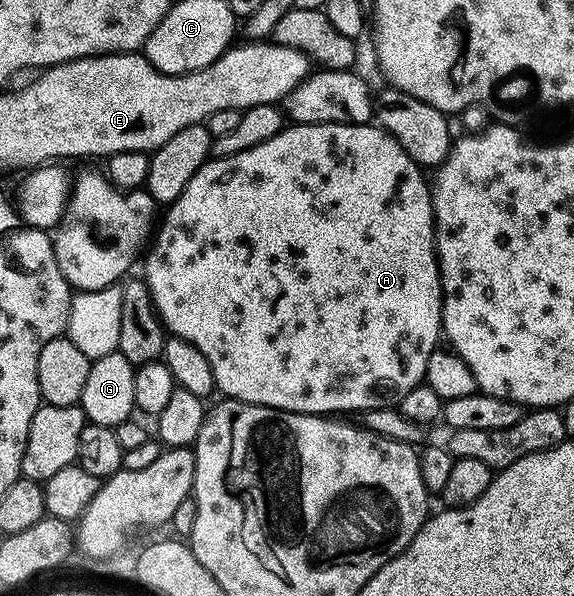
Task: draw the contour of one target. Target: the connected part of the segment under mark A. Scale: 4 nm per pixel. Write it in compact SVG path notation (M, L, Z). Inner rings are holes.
M370 122L370 123L367 123L367 124L293 124L293 125L292 125L292 126L286 126L286 127L284 127L284 128L282 128L282 130L281 130L281 132L280 132L280 133L279 133L279 134L275 134L275 138L267 138L267 142L259 142L259 146L251 146L251 147L250 147L250 148L248 148L248 149L247 149L247 150L243 150L243 151L242 151L242 152L240 152L240 153L239 153L239 154L235 154L235 155L234 155L234 156L228 156L228 157L227 157L227 158L223 158L223 159L222 159L222 160L219 160L219 159L216 159L216 158L213 158L213 159L210 159L210 160L209 160L209 161L208 161L208 162L206 162L206 164L204 164L204 166L203 166L203 167L201 167L201 169L199 169L199 170L198 170L198 171L197 171L197 173L196 173L196 174L195 174L195 178L191 178L191 182L187 182L187 186L186 186L186 187L185 187L185 189L184 189L184 190L183 190L183 194L179 194L179 198L178 198L178 199L177 199L177 201L175 201L175 202L174 202L174 203L173 203L173 204L170 204L170 205L168 205L168 207L166 207L166 208L165 208L165 209L164 209L164 212L163 212L163 215L162 215L162 216L161 216L161 217L160 217L160 220L159 220L159 227L158 227L158 228L157 228L157 229L156 229L156 232L155 232L155 235L154 235L154 236L153 236L153 237L152 237L152 240L151 240L151 243L150 243L150 244L149 244L149 245L148 245L148 248L147 248L147 251L146 251L146 252L145 252L145 253L144 253L144 256L143 256L143 264L144 264L144 260L145 260L145 273L143 273L143 279L144 279L144 281L145 281L145 284L146 284L146 286L147 286L147 287L148 287L148 288L149 288L149 293L150 293L150 294L151 294L151 298L152 298L152 299L153 299L153 304L154 304L154 306L156 306L156 307L157 307L157 315L158 315L158 316L160 316L160 318L161 318L161 323L162 323L162 324L164 324L164 325L165 325L165 331L166 331L166 333L169 333L169 334L172 334L172 335L173 335L173 336L174 336L174 337L176 337L176 339L178 339L178 340L186 340L186 341L187 341L187 342L191 342L191 346L199 346L199 350L203 350L203 358L207 358L207 362L211 362L211 374L215 374L215 382L216 382L216 383L217 383L217 388L218 388L218 389L220 389L220 391L222 391L222 390L223 390L223 391L225 391L225 393L224 393L224 395L225 395L225 396L226 396L226 397L229 397L229 398L232 398L232 399L235 399L235 400L241 400L241 401L242 401L242 402L243 402L243 403L245 403L245 404L262 404L262 405L263 405L263 406L267 406L267 407L268 407L268 408L281 408L281 409L283 409L283 410L284 410L284 411L285 411L285 412L307 412L307 413L310 413L310 414L345 414L345 413L341 413L341 412L354 412L354 414L360 414L360 413L362 413L362 412L364 412L364 411L366 411L366 410L368 410L368 409L370 409L370 408L387 408L387 407L390 407L390 406L393 406L393 405L396 405L396 404L397 404L397 403L398 403L398 402L399 402L399 401L400 401L400 400L401 400L401 399L402 399L402 398L403 398L403 394L407 394L407 390L411 390L411 389L412 389L412 388L414 388L414 386L415 386L415 385L416 385L416 384L420 384L420 383L422 383L422 381L424 381L424 378L425 378L425 371L426 371L426 370L427 370L427 358L431 358L431 354L432 354L432 353L433 353L433 352L436 352L436 351L438 351L438 348L439 348L439 344L437 344L437 339L438 339L438 340L439 340L439 341L440 341L440 340L441 340L441 339L442 339L442 336L443 336L443 329L442 329L442 326L441 326L441 271L440 271L440 270L439 270L439 266L438 266L438 265L437 265L437 231L436 231L436 230L435 230L435 226L434 226L434 225L433 225L433 194L432 194L432 191L431 191L431 184L430 184L430 181L429 181L429 180L428 180L428 179L427 179L427 176L426 176L426 180L425 180L425 176L424 176L424 175L425 175L425 176L426 176L426 173L425 173L425 172L424 172L424 171L423 171L423 169L422 169L422 167L421 167L421 165L420 165L420 164L416 164L416 162L414 162L414 161L413 161L413 160L412 160L412 159L411 159L411 157L410 157L410 156L409 156L409 155L408 155L408 154L407 154L407 150L403 150L403 146L399 146L399 142L395 142L395 138L394 138L394 137L393 137L393 135L391 135L391 134L390 134L390 133L389 133L389 132L387 132L387 131L385 131L385 129L384 129L384 128L382 128L382 127L380 127L380 126L378 126L378 125L377 125L377 124L376 124L376 123L373 123L373 122Z

